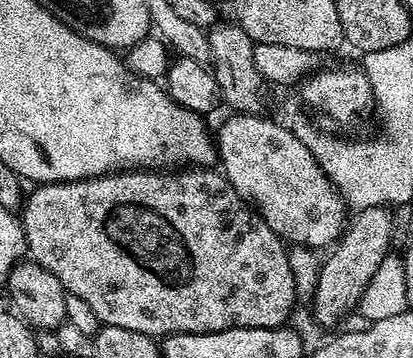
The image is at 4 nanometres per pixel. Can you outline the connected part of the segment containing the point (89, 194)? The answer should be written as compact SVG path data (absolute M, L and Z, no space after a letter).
M136 168L134 170L125 170L114 174L102 174L100 178L82 178L79 182L44 182L36 185L35 190L26 195L25 201L21 207L21 221L23 223L23 235L27 241L26 253L29 255L30 261L41 264L41 268L49 268L49 272L53 272L53 276L57 276L57 280L61 280L63 289L68 294L78 296L80 300L85 300L85 304L89 304L89 308L93 308L93 312L99 317L100 323L104 326L116 326L117 328L129 328L129 332L141 332L145 336L162 340L168 334L212 334L213 332L221 332L222 330L236 330L237 328L273 328L274 326L282 326L288 320L291 309L295 306L295 274L291 271L291 258L287 255L288 247L283 239L278 238L269 228L269 224L265 224L265 220L258 212L253 212L252 207L240 196L237 191L231 189L227 179L222 173L215 168L179 168L176 174L167 174L171 172L160 172L155 168Z

